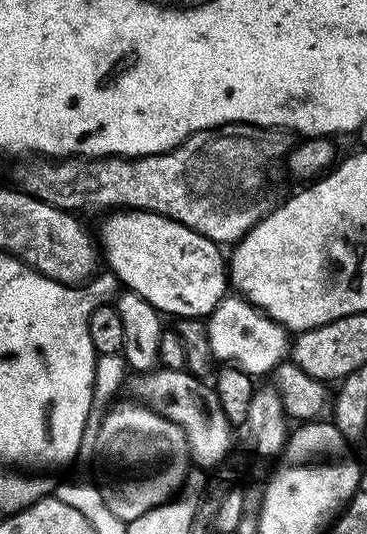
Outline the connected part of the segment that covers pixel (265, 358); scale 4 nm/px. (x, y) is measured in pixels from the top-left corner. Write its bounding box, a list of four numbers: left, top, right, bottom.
[208,297,290,378]

